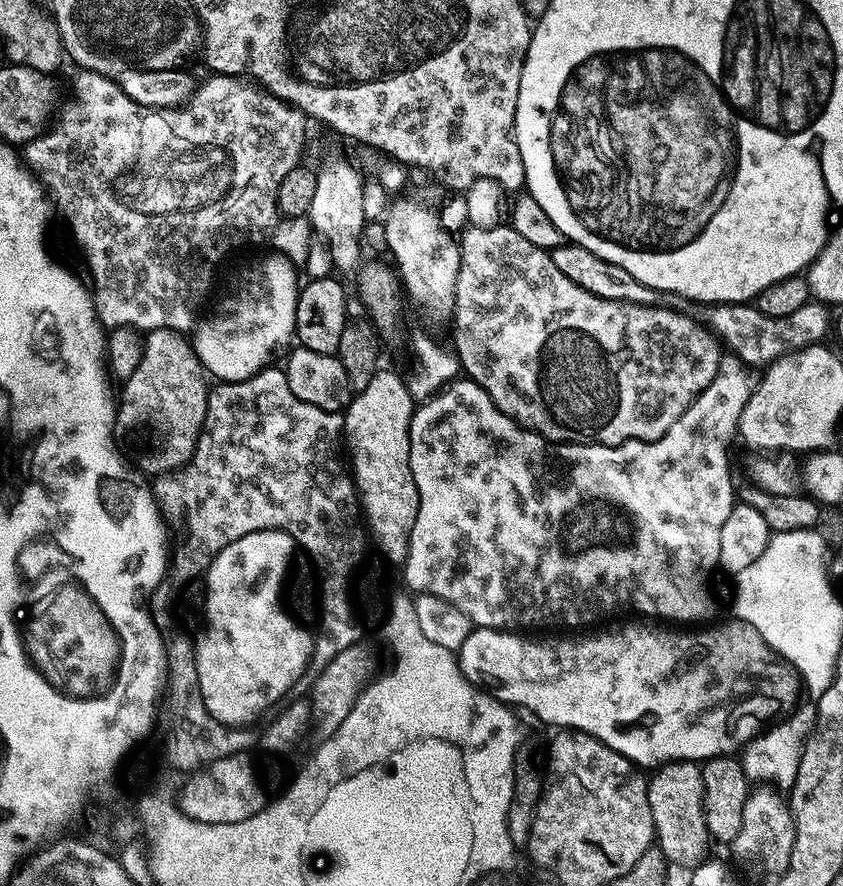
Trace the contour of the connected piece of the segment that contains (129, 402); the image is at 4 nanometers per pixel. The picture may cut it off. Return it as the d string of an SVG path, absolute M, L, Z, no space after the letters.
M171 330L147 333L142 362L138 362L138 370L123 381L124 393L118 396L116 424L132 424L132 420L140 420L144 412L164 412L164 416L172 420L172 428L176 428L176 444L180 444L180 448L198 443L208 413L210 384L204 381L206 369L200 363L197 349L184 340L187 339L183 335Z

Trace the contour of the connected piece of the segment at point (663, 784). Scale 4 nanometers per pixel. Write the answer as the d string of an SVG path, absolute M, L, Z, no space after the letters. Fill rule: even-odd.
M690 760L669 761L661 765L648 781L650 814L655 826L657 847L665 861L694 870L707 857L710 835L705 822L701 767Z

